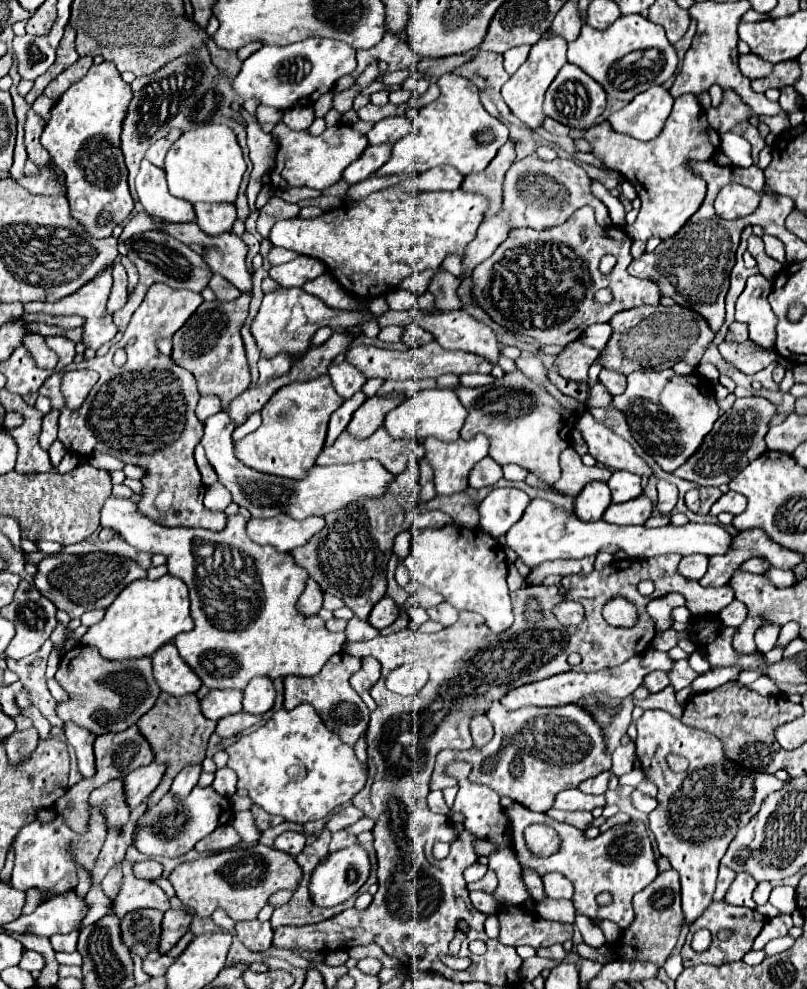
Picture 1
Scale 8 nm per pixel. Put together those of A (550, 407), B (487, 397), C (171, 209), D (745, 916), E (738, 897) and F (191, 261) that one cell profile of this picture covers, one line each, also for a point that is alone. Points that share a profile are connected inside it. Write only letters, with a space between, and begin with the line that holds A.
A B
C
D
E
F

